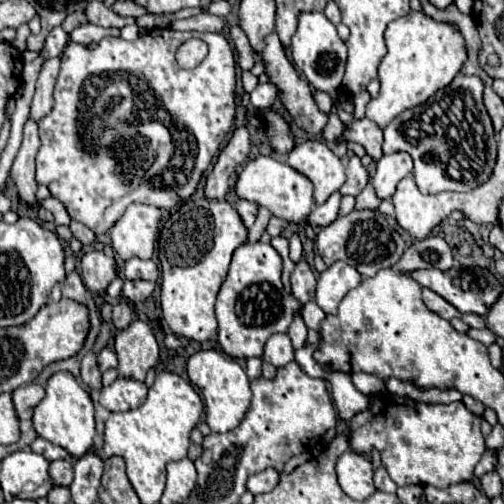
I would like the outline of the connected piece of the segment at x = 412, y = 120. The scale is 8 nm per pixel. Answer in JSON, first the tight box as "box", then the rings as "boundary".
{"box":[384,74,496,194],"boundary":[[[458,74],[424,104],[402,112],[384,130],[384,154],[408,152],[414,160],[414,180],[422,194],[442,190],[468,192],[490,178],[496,156],[492,120],[482,104],[484,82]]]}

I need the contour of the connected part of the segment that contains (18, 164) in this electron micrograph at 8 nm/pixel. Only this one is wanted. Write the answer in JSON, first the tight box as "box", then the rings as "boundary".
{"box":[10,118,40,202],"boundary":[[[28,118],[24,124],[24,138],[22,146],[18,150],[18,156],[12,164],[10,176],[14,178],[18,192],[24,202],[36,202],[36,180],[34,180],[34,158],[40,148],[40,138],[38,138],[38,124]]]}

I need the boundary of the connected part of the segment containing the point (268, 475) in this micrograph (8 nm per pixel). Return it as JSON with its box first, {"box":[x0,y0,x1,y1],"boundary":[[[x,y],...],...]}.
{"box":[248,468,280,496],"boundary":[[[266,468],[254,476],[248,478],[248,490],[256,496],[256,494],[264,494],[270,492],[272,488],[276,488],[280,482],[280,472],[274,468]]]}

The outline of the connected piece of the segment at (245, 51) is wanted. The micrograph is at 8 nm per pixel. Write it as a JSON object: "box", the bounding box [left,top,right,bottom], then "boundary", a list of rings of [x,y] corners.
{"box":[230,26,256,70],"boundary":[[[240,26],[230,28],[230,42],[232,42],[234,50],[236,50],[238,66],[242,70],[250,70],[254,66],[254,62],[256,62],[254,60],[254,50],[252,50],[252,46],[250,46],[250,42],[248,42],[248,38],[246,38],[246,34],[244,34],[244,30]]]}

